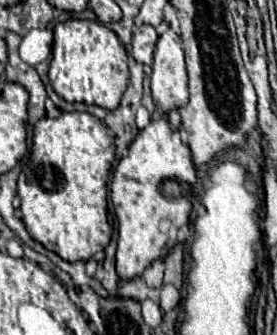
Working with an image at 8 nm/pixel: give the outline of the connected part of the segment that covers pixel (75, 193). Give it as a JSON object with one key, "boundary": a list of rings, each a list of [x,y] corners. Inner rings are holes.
{"boundary":[[[63,112],[59,118],[41,118],[33,128],[31,158],[21,170],[17,182],[17,194],[21,198],[21,214],[27,232],[47,250],[53,250],[67,262],[89,260],[95,252],[103,250],[109,244],[113,232],[113,224],[107,214],[107,178],[113,160],[113,134],[93,114]]]}

